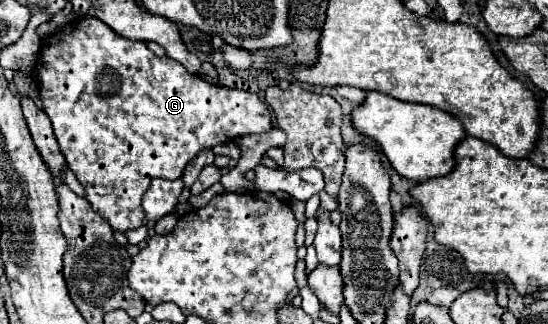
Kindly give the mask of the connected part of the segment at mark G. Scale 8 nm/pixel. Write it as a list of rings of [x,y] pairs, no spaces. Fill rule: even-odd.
[[[98,18],[70,20],[62,30],[50,36],[50,42],[46,38],[34,70],[38,72],[36,80],[42,110],[52,120],[68,168],[84,186],[84,198],[90,202],[92,210],[102,214],[116,232],[142,226],[142,194],[148,190],[152,178],[176,180],[200,150],[272,128],[270,112],[266,104],[260,102],[258,94],[210,84],[202,76],[186,72],[180,62],[168,56],[156,56],[144,42],[118,36]]]

